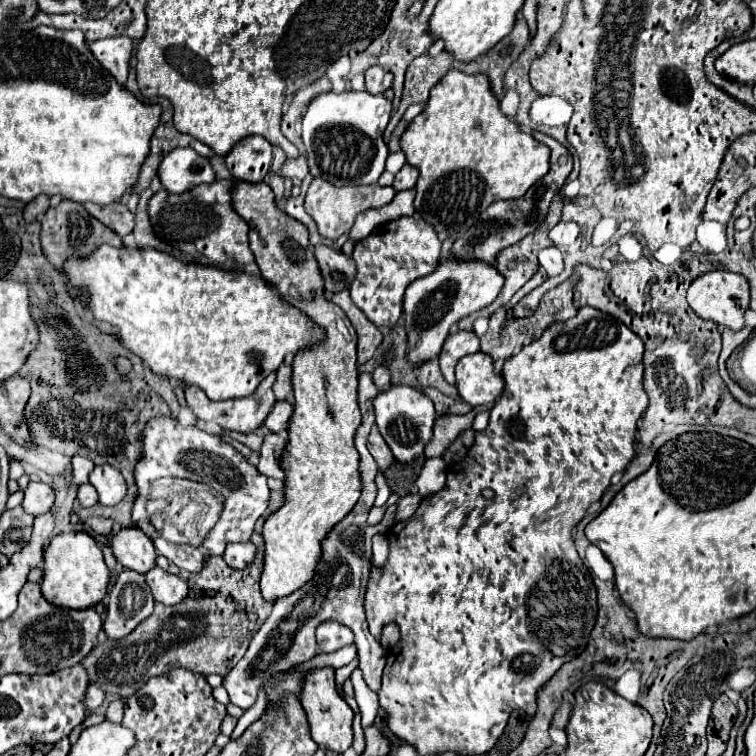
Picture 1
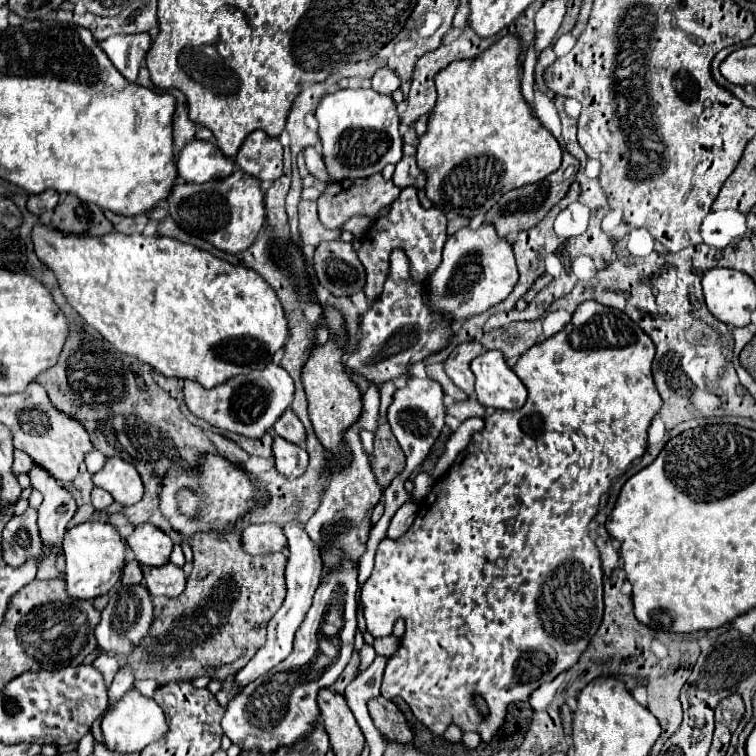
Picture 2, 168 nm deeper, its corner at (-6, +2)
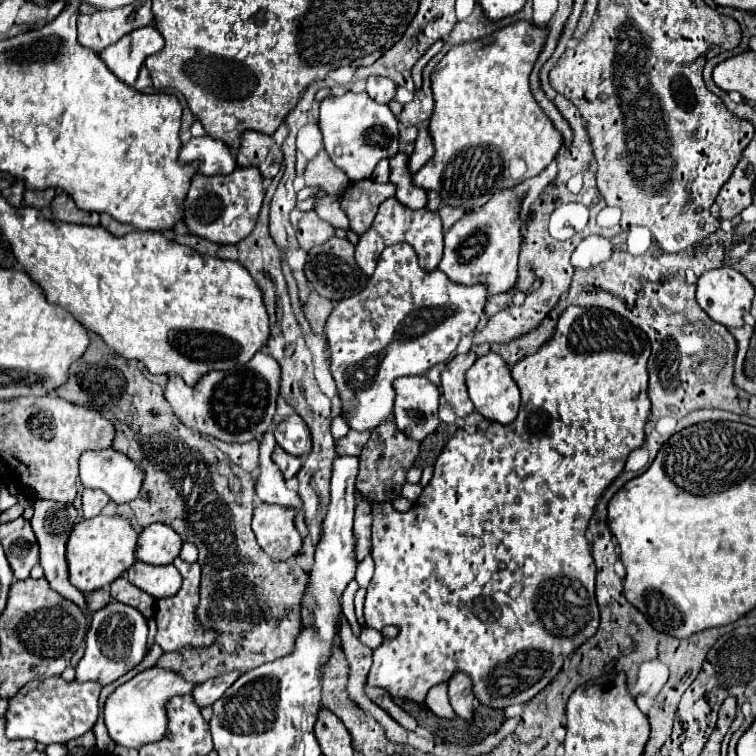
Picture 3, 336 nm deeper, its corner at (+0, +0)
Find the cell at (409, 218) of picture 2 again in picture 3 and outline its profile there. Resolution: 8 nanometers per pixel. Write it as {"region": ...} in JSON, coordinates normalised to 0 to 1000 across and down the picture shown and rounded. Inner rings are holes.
{"region":[[[517,261],[501,271],[493,298],[488,300],[485,308],[480,308],[475,313],[475,321],[470,327],[470,345],[483,358],[483,364],[491,364],[504,332],[520,321],[533,321],[533,319],[549,327],[557,356],[562,356],[562,358],[578,356],[583,337],[586,337],[586,303],[583,303],[583,290],[581,290],[578,279],[567,279],[567,276],[546,279],[546,276],[530,271],[522,261]]]}

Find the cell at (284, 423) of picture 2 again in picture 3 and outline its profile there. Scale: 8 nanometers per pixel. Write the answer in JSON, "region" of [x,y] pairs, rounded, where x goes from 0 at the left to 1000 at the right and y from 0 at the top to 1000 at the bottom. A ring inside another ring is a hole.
{"region":[[[388,546],[364,562],[366,586],[390,604],[403,604],[411,597],[411,573],[403,557]]]}

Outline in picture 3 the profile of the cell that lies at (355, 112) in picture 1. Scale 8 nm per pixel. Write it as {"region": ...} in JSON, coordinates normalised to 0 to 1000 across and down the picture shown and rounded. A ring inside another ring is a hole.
{"region":[[[462,120],[451,128],[430,128],[422,142],[422,168],[433,205],[448,224],[459,229],[459,234],[464,234],[464,239],[488,237],[496,218],[509,208],[520,208],[528,194],[525,155],[517,149],[515,139],[493,134],[483,120]]]}

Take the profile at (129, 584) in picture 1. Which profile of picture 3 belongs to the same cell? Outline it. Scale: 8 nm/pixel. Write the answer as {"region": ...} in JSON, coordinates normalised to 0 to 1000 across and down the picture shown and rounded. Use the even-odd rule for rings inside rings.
{"region":[[[149,795],[142,803],[126,808],[112,848],[112,866],[99,882],[102,901],[128,901],[131,906],[142,906],[163,896],[189,874],[194,864],[194,821],[179,803]]]}

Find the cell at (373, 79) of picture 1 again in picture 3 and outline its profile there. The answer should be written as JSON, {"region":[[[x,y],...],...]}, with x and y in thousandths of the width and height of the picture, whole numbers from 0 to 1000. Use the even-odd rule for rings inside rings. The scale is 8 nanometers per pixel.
{"region":[[[488,102],[485,104],[485,123],[499,136],[515,136],[522,128],[525,112],[515,102]]]}

